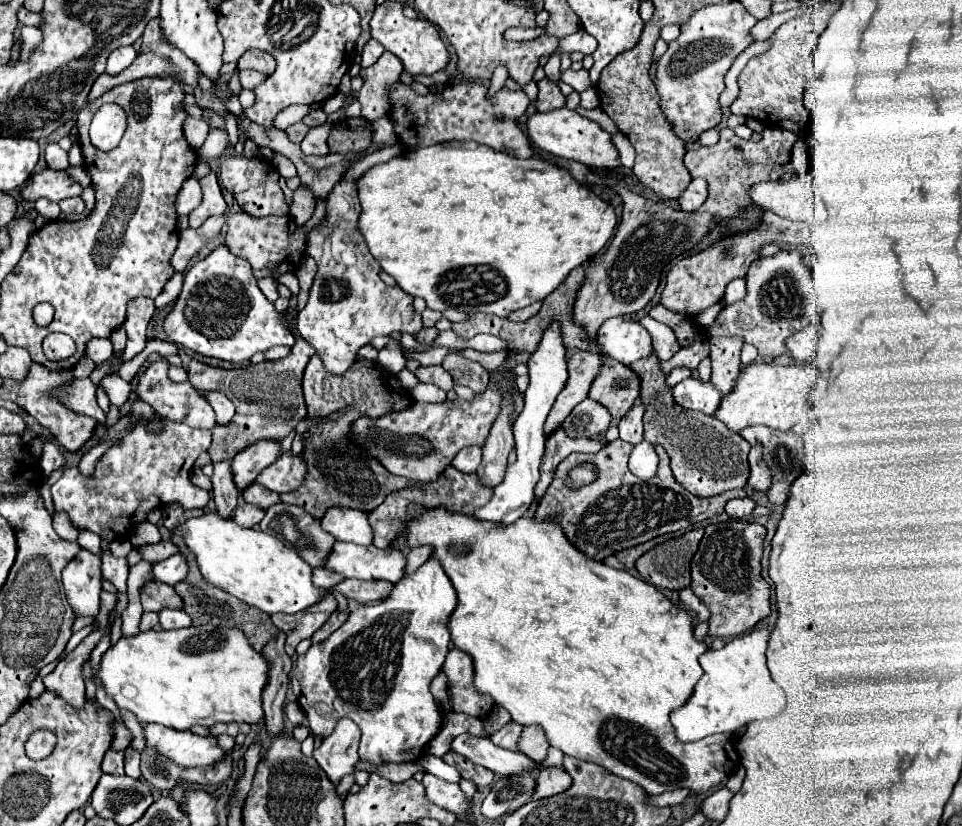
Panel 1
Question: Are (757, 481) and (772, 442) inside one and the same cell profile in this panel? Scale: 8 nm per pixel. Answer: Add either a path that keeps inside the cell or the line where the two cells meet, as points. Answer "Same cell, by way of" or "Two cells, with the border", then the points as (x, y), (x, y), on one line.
Two cells, with the border (752, 447), (761, 448), (763, 462), (766, 462), (766, 465), (769, 467), (770, 473), (772, 474), (772, 484), (770, 489), (768, 489), (766, 492)

